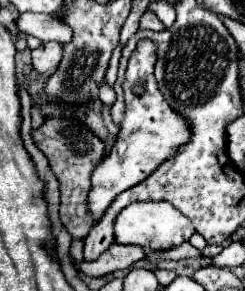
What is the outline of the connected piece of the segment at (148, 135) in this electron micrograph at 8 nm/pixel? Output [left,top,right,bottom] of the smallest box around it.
[88,40,188,220]

